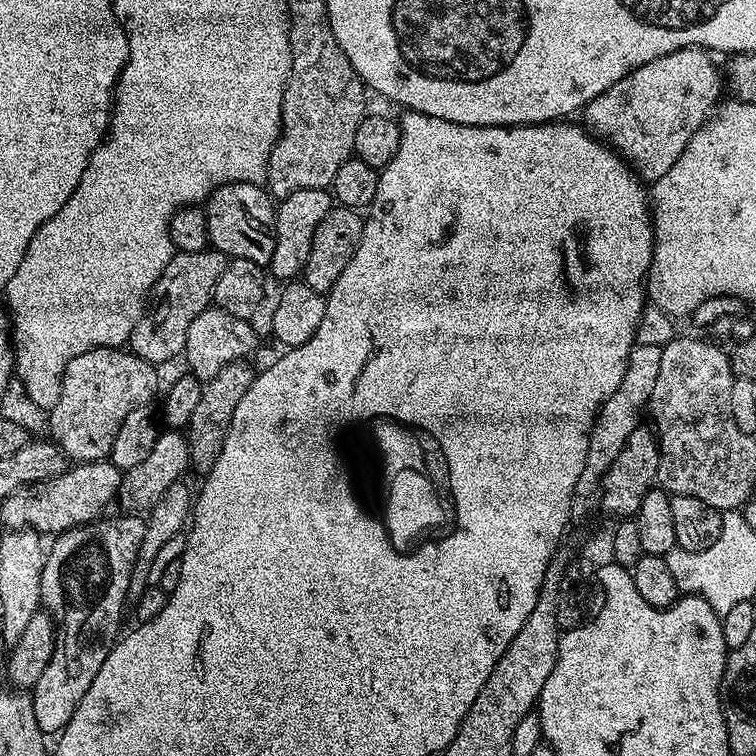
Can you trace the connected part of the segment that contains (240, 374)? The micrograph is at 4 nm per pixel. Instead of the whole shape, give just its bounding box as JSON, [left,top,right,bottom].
[186,362,254,474]

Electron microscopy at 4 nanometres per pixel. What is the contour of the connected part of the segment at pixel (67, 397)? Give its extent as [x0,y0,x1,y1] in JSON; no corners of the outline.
[47,347,158,461]

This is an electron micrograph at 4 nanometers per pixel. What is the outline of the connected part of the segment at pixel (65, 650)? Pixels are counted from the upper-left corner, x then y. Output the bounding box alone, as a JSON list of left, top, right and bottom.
[30,514,145,734]

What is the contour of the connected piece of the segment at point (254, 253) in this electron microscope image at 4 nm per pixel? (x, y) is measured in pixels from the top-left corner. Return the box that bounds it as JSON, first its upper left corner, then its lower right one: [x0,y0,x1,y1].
[204,180,276,265]

